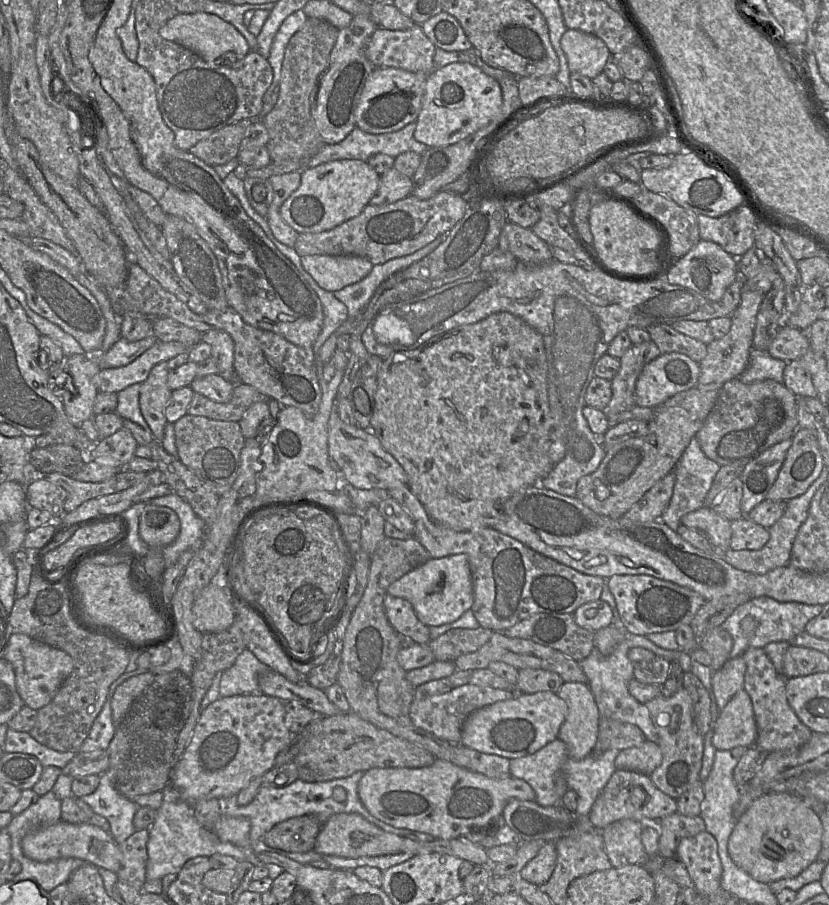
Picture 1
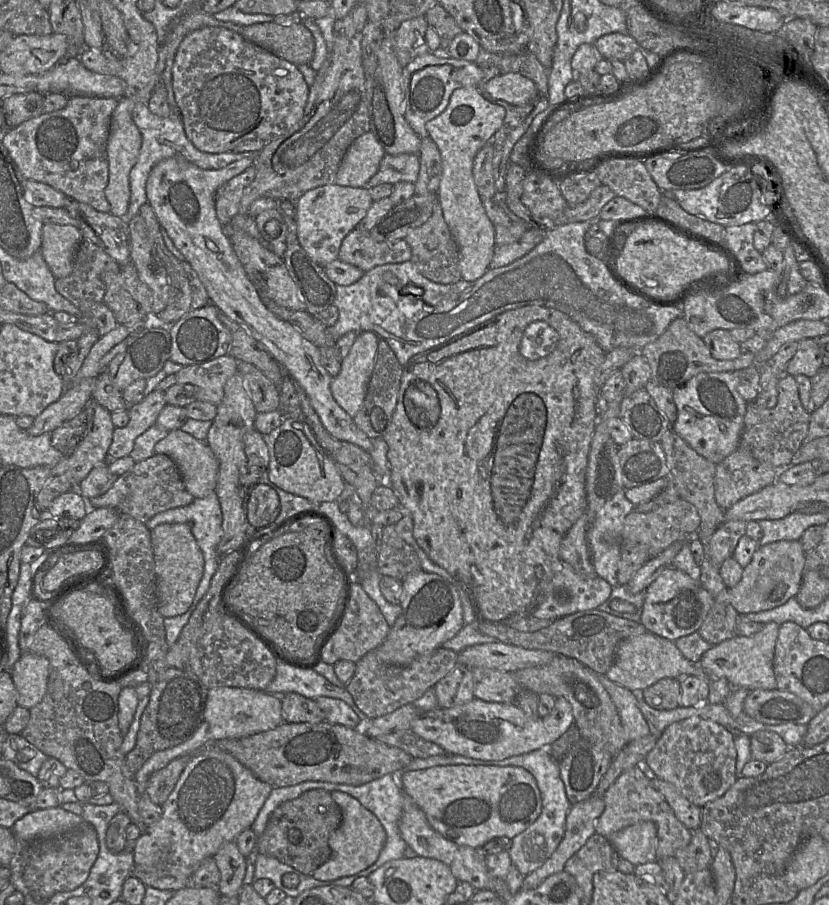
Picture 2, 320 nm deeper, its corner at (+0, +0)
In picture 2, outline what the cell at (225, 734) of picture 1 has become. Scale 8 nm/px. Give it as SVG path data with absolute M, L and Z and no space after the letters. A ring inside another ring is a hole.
M205 745L192 754L162 805L160 819L136 840L135 865L160 876L190 878L203 860L252 826L272 788L231 754Z

